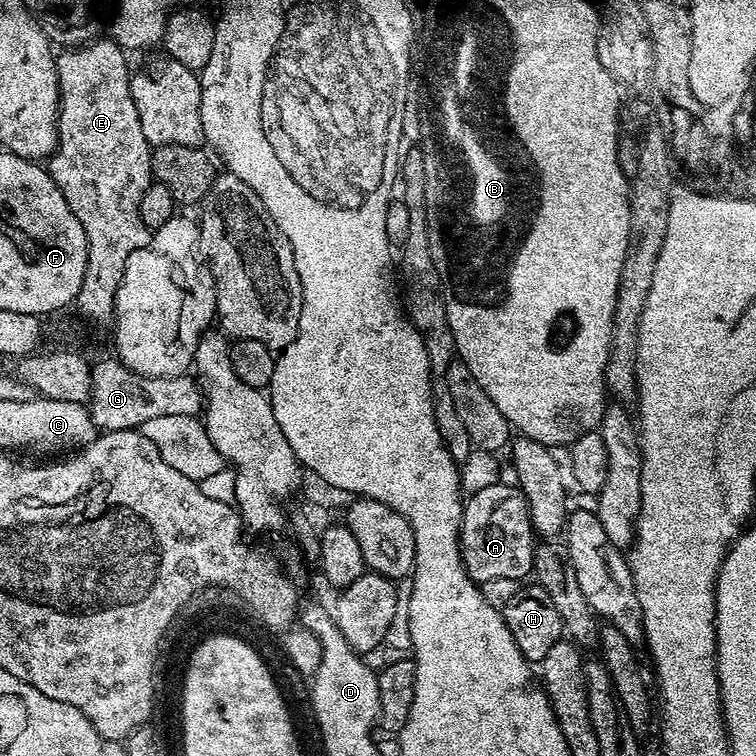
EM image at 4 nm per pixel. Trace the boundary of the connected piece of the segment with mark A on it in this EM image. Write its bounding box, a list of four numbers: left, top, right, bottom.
[460,482,534,582]

